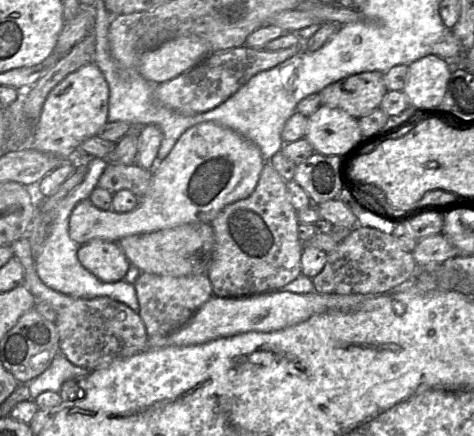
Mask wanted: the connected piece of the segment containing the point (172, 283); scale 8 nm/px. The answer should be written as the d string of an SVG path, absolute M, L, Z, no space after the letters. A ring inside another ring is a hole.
M141 272L134 283L139 316L148 336L168 335L184 326L195 312L213 296L207 273L194 276L162 276Z

